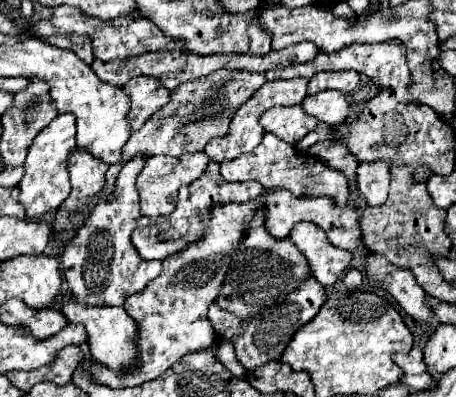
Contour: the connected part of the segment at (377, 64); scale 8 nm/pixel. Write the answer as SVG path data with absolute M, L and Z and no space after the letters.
M388 40L388 42L380 42L380 44L350 44L338 52L326 54L320 52L312 62L306 64L294 64L288 68L280 68L280 70L270 70L266 72L268 80L276 80L276 78L312 78L318 72L330 72L330 70L356 70L360 74L366 74L370 82L374 82L378 88L390 88L394 90L396 98L404 104L412 104L412 96L408 94L408 86L412 82L410 78L410 68L406 64L406 46L400 40Z

